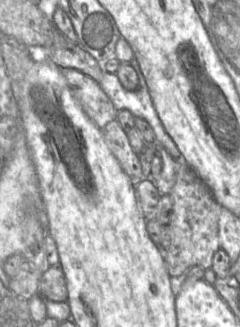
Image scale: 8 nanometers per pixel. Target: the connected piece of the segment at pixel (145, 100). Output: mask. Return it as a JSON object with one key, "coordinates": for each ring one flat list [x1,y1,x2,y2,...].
{"coordinates":[[136,58,130,64,136,70,139,79,136,90,125,89,117,75,109,72,103,73,102,80,98,83,99,86,112,101,117,112,128,110,135,117,146,120,155,132,157,145,164,147,176,160,181,160,181,152,166,132,158,116,145,77]]}

